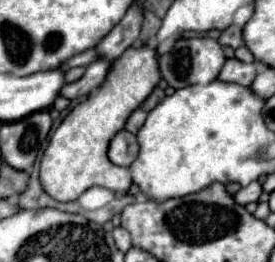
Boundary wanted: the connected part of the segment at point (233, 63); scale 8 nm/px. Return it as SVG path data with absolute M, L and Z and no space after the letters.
M227 59L221 73L219 73L219 79L221 81L227 81L227 83L239 83L243 87L249 87L251 81L255 79L255 67L253 63L243 63L239 59Z

